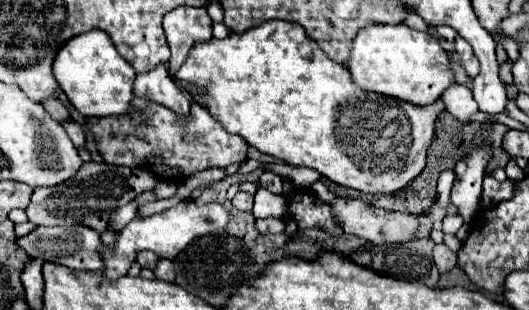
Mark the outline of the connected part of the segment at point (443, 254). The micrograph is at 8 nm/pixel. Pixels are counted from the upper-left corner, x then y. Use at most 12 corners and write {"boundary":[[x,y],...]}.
{"boundary":[[444,243],[434,247],[434,263],[440,273],[456,267],[456,253]]}

